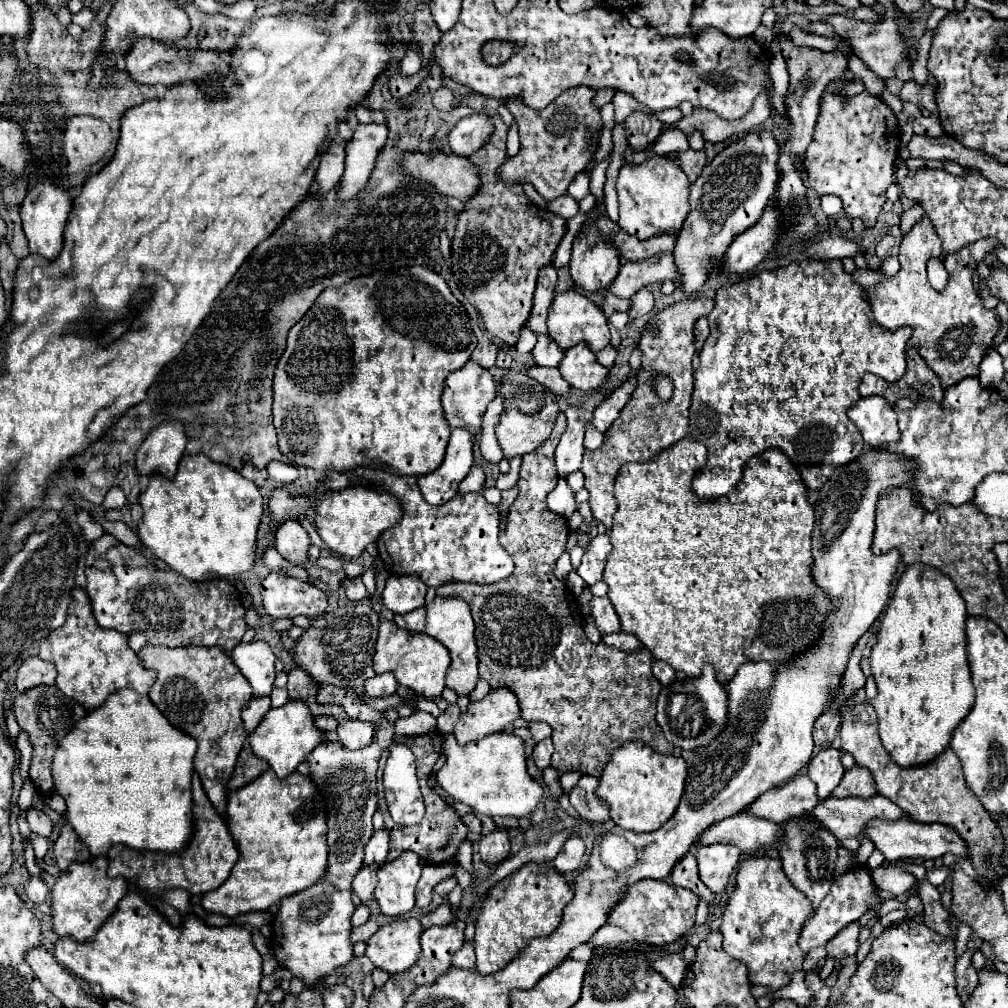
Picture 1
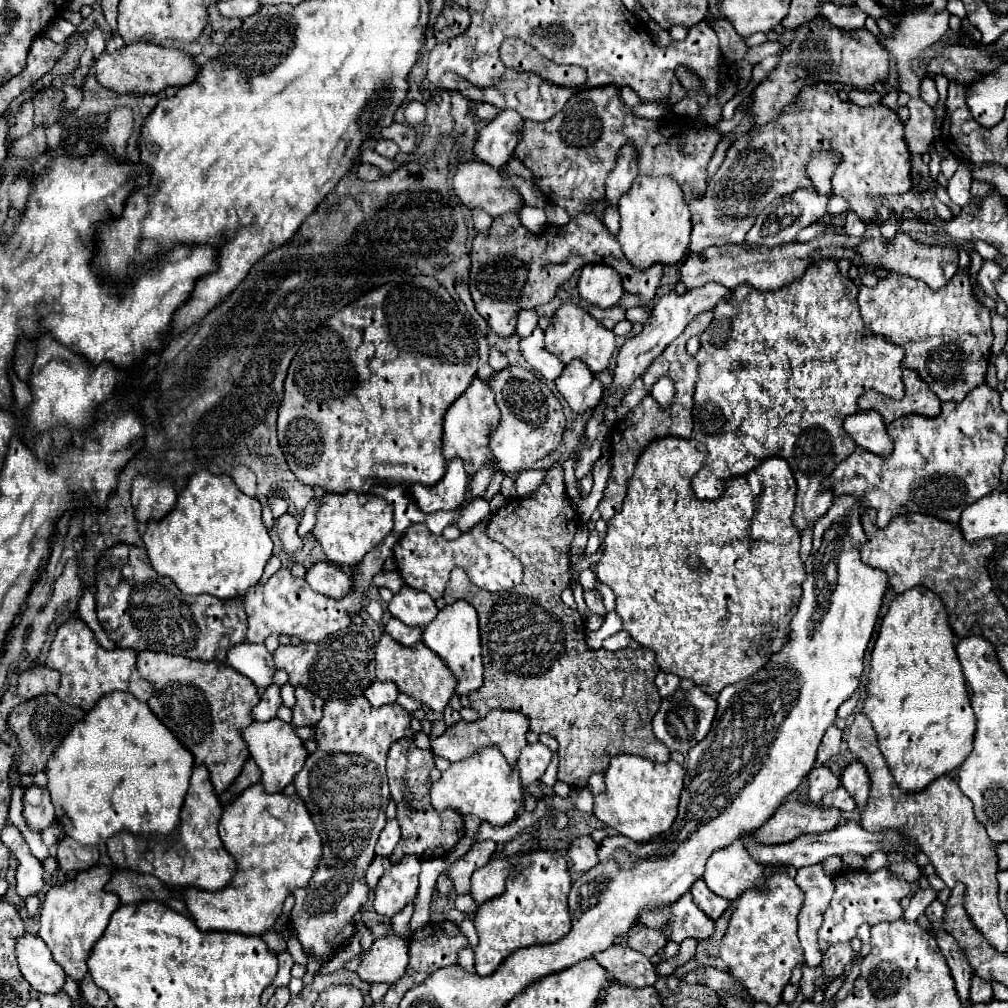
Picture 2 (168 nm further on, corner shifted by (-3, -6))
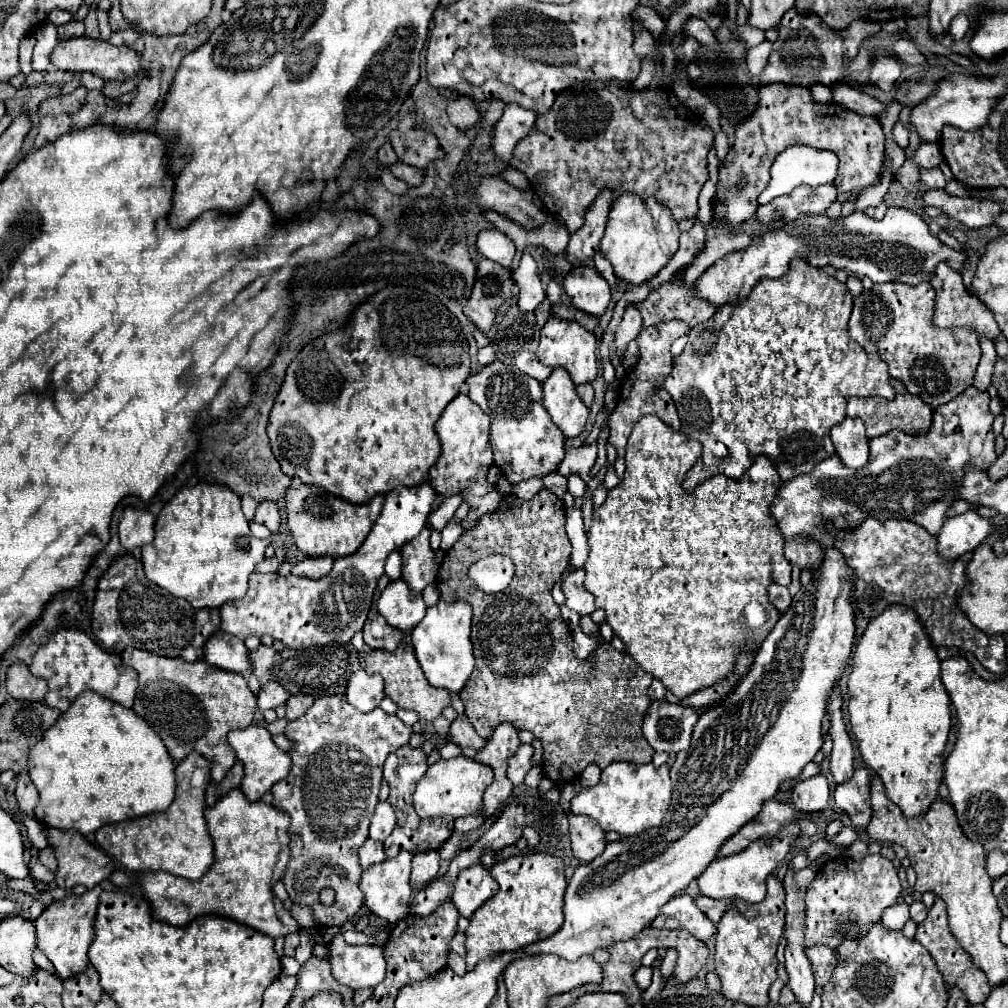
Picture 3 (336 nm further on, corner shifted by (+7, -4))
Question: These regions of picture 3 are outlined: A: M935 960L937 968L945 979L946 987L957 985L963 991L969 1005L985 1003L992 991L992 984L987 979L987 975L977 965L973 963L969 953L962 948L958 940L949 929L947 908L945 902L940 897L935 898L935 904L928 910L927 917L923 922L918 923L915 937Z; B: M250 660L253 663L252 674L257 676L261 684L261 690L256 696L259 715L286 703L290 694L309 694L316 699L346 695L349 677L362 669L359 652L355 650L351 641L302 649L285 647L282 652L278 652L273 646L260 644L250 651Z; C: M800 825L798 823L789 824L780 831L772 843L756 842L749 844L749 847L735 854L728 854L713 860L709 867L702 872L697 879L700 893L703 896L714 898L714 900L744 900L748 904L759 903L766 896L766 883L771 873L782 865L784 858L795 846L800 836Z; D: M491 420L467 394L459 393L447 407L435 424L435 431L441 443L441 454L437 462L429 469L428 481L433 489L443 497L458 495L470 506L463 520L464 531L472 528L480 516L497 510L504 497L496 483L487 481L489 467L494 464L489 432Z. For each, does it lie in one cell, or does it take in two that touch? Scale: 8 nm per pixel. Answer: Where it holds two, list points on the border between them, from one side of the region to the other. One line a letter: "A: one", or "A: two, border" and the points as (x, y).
A: one
B: two, border (261, 685), (266, 681), (274, 680), (289, 695)
C: one
D: one

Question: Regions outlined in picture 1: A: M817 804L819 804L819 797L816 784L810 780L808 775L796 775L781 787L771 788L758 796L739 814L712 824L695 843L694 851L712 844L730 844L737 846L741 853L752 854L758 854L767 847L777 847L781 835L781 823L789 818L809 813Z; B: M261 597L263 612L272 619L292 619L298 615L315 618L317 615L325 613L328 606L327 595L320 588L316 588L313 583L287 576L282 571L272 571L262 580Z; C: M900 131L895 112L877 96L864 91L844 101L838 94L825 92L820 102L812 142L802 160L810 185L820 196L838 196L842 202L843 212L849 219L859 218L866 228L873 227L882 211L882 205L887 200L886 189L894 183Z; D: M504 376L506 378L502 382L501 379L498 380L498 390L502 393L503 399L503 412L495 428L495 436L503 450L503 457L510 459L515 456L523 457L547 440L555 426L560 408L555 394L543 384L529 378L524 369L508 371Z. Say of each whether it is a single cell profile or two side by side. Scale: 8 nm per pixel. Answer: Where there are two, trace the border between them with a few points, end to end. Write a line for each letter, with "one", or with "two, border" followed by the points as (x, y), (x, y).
A: two, border (743, 811), (754, 816), (772, 820), (779, 825)
B: one
C: one
D: one

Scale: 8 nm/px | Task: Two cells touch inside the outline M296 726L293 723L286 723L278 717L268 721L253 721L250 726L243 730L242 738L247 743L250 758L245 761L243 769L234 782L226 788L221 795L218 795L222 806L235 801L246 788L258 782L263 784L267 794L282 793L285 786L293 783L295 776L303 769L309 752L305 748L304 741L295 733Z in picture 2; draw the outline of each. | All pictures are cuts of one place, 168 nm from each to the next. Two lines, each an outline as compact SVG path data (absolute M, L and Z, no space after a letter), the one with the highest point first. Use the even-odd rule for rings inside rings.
M278 717L268 721L253 721L243 730L242 738L247 743L250 758L261 769L261 783L267 794L282 793L285 786L293 783L295 776L303 769L309 752L305 748L304 741L295 733L296 726L286 723Z
M252 758L247 759L243 765L243 769L240 770L239 776L235 778L234 782L232 782L232 784L230 784L221 795L218 795L220 804L224 806L228 805L231 801L235 801L235 799L246 790L246 788L261 782L261 778L261 769L256 766L256 763Z

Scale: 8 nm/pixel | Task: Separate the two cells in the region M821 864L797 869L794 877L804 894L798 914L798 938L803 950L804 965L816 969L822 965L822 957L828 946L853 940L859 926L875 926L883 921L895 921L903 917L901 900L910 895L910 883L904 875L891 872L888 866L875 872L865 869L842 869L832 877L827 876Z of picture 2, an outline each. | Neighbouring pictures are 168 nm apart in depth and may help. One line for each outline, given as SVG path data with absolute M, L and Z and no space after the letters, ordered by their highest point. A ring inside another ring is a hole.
M821 864L797 869L794 877L804 894L798 914L798 938L803 950L804 965L816 969L822 965L824 951L818 943L818 931L824 914L835 892L832 877L827 876Z
M888 866L875 872L867 872L865 869L842 869L832 876L832 881L835 892L818 931L818 943L822 951L828 946L853 940L862 924L872 927L883 921L895 921L903 917L901 900L910 895L910 883L905 881L904 875L891 872Z

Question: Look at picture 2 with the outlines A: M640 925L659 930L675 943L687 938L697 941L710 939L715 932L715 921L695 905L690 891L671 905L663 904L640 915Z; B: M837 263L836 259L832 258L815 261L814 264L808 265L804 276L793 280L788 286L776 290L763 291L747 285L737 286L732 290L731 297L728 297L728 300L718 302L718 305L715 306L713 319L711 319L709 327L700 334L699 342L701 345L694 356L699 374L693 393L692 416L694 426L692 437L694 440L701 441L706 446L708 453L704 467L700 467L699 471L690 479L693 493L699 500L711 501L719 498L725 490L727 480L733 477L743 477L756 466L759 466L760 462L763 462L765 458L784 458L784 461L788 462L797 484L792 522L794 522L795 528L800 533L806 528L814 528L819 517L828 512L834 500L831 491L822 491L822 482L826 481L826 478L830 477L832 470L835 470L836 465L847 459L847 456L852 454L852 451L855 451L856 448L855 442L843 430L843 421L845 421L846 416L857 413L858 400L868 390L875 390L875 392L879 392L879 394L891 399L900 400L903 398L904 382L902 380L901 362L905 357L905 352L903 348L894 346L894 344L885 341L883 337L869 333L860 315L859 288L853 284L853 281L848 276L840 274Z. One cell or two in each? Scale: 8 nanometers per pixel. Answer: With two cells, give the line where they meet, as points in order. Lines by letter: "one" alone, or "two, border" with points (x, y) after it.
A: one
B: one

